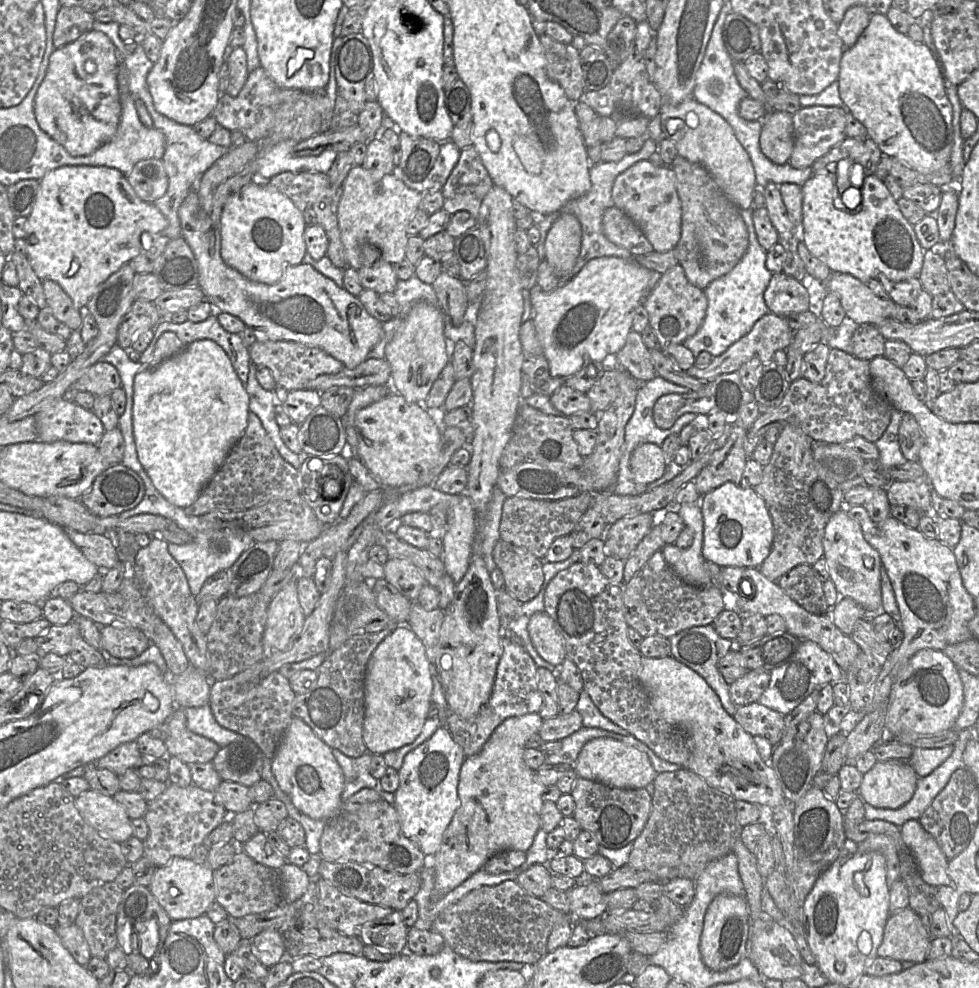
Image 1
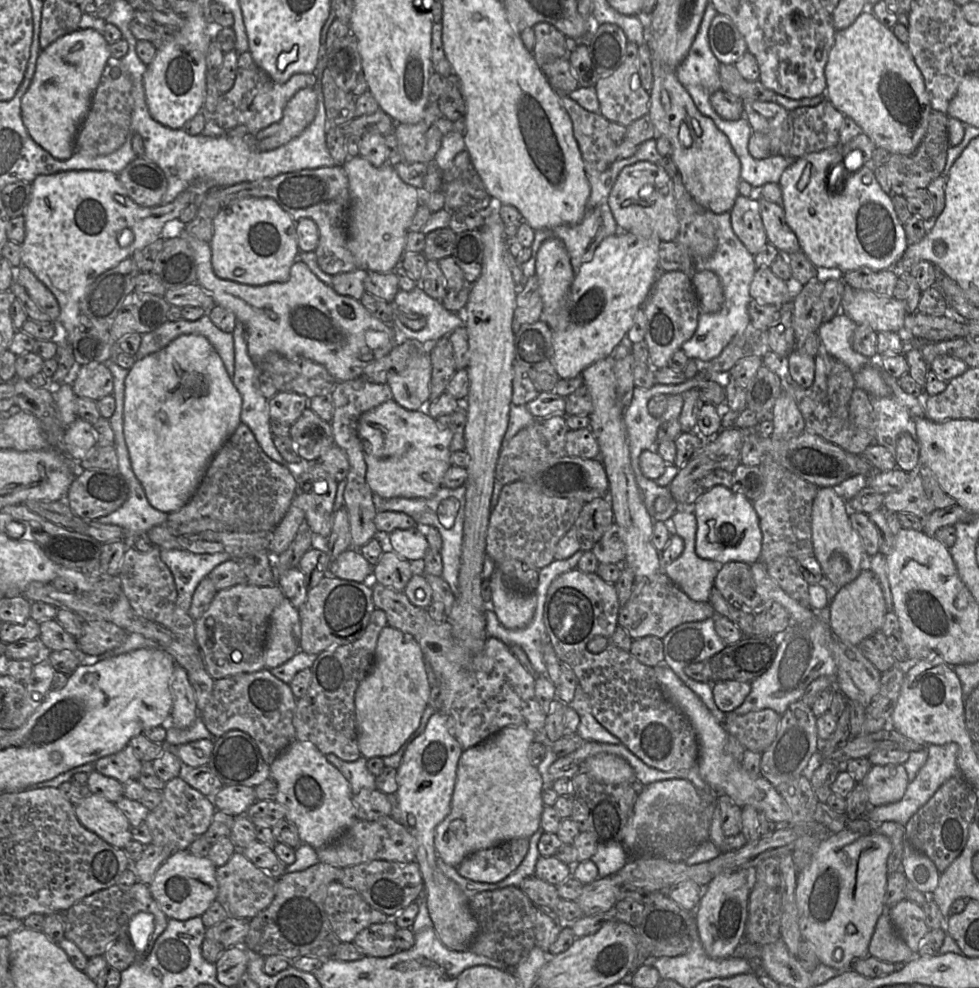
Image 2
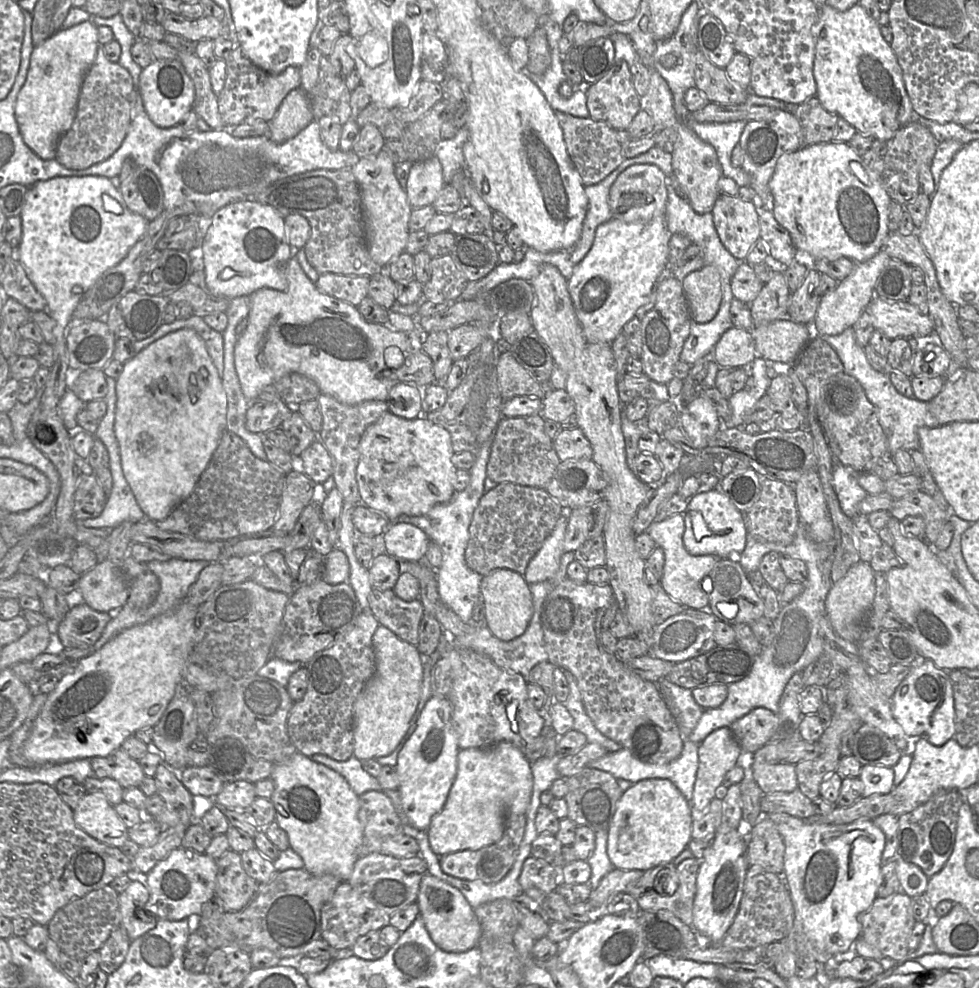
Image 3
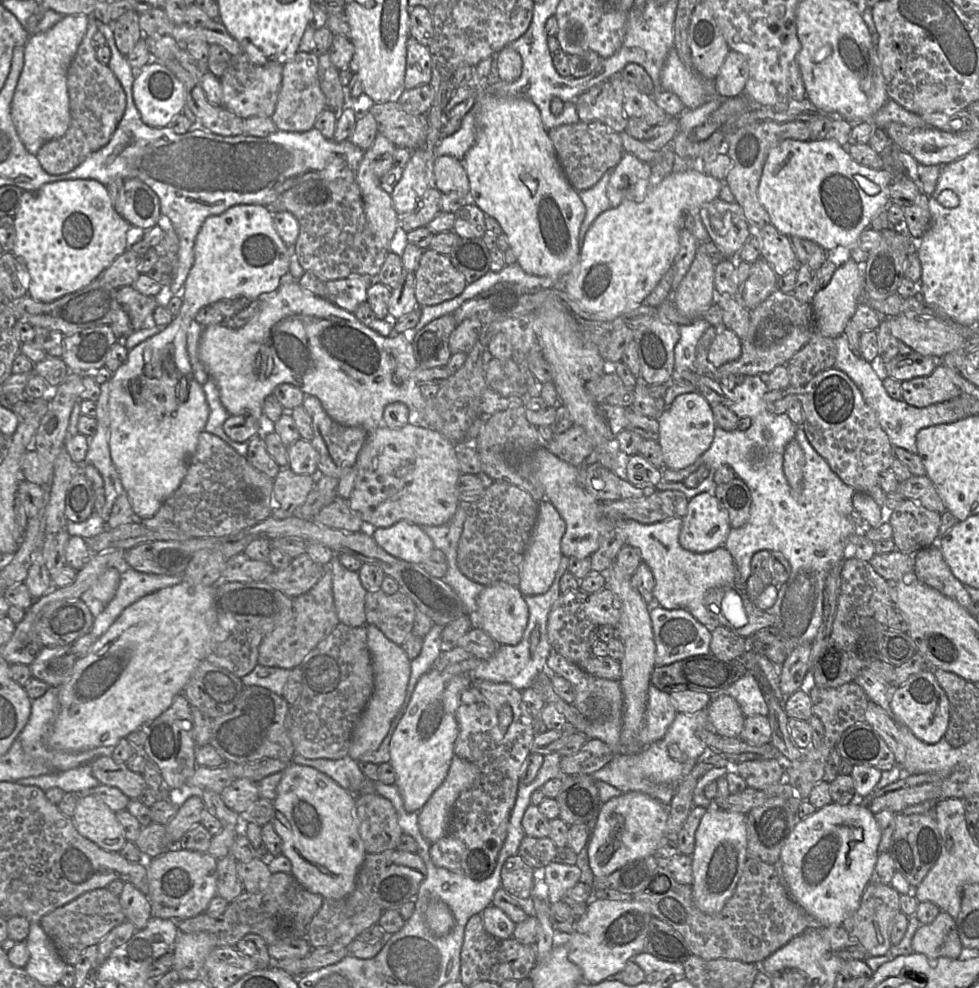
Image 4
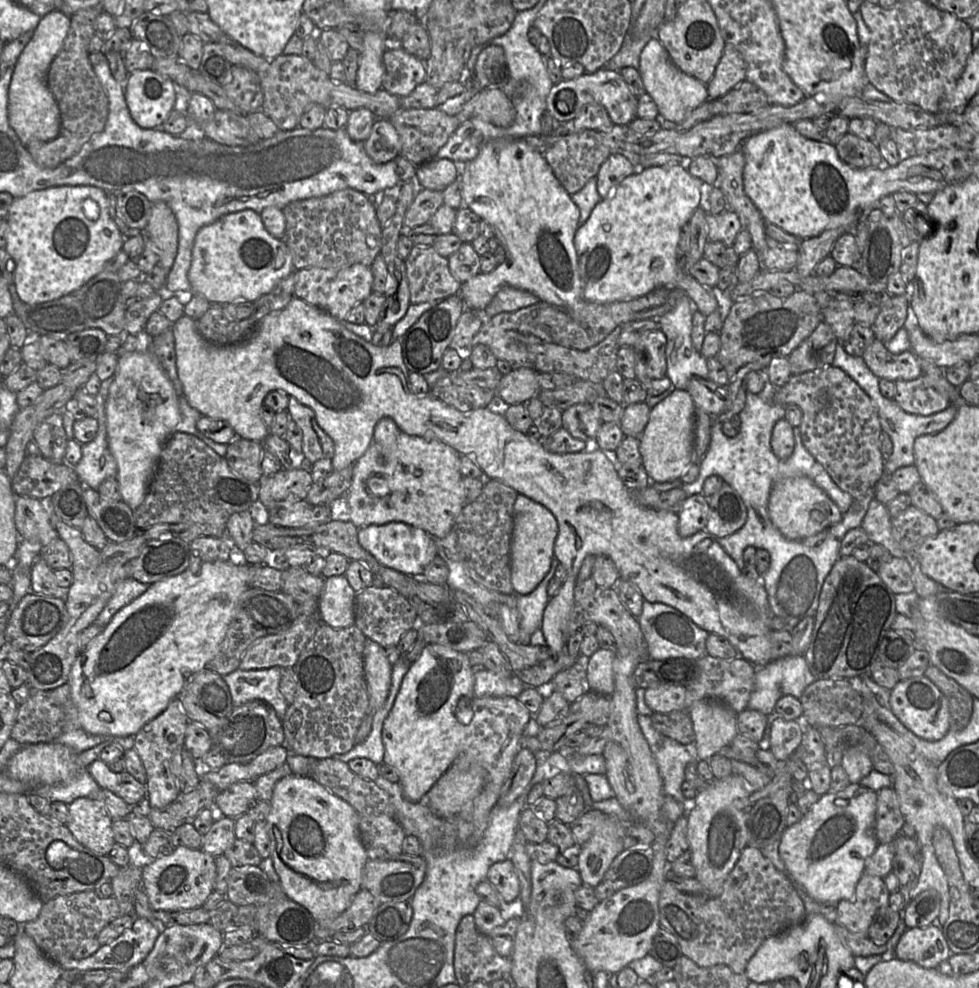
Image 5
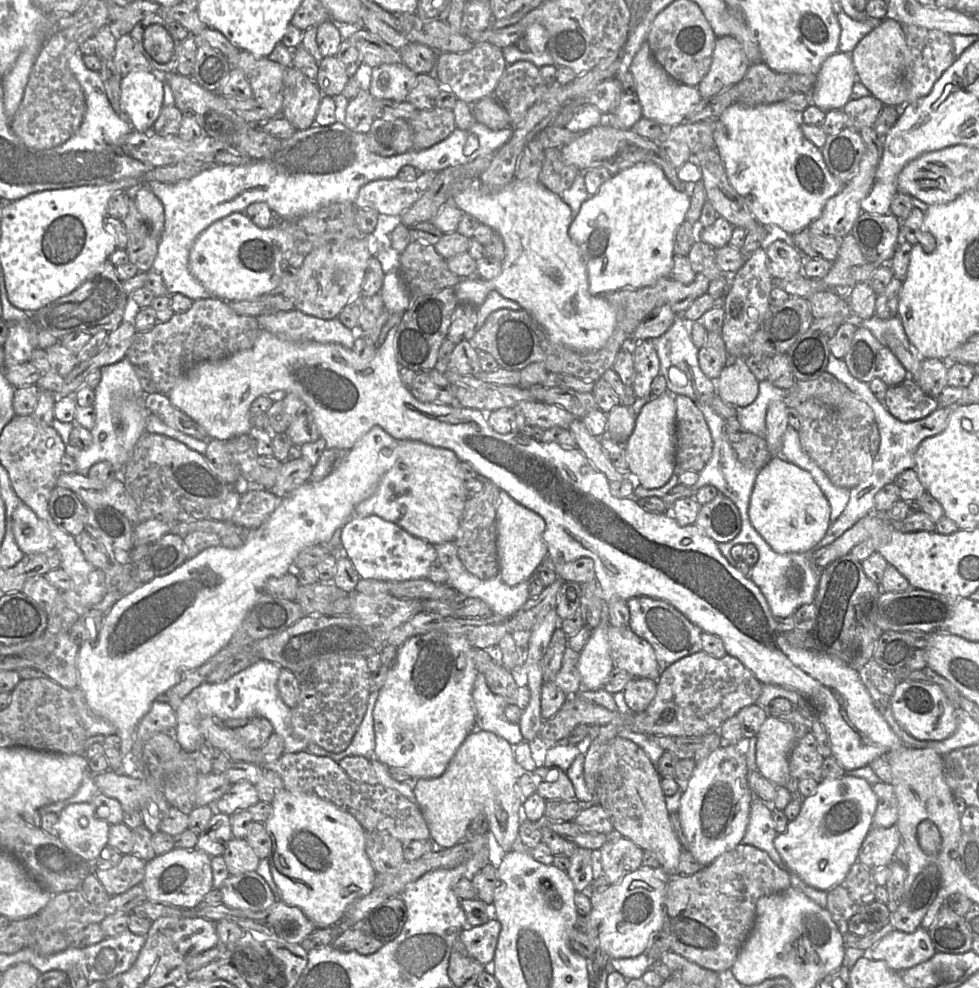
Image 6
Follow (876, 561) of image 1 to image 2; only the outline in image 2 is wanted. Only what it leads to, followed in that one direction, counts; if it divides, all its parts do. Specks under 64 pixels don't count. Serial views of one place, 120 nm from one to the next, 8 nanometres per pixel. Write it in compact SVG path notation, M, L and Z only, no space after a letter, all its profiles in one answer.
M832 487L818 489L811 515L813 556L820 563L825 578L837 589L852 582L862 570L867 569L871 557L864 549L859 534L852 527L849 514L847 502Z

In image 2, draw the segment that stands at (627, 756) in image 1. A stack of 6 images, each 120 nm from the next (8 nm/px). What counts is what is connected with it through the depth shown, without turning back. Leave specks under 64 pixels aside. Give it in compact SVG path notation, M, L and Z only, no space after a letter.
M601 753L587 758L580 770L605 784L622 784L636 781L634 769L622 757Z

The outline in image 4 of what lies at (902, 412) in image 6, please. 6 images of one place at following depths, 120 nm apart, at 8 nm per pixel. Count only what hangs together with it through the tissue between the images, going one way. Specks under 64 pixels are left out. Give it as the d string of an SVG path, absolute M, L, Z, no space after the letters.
M942 364L928 376L902 381L901 391L902 400L916 408L949 401L962 394L950 377L950 369Z

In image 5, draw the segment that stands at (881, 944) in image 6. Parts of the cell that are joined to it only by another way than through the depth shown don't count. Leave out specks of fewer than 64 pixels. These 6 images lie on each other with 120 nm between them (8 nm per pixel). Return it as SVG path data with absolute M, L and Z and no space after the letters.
M933 923L924 928L907 928L895 948L894 957L925 968L937 968L952 955L941 926Z

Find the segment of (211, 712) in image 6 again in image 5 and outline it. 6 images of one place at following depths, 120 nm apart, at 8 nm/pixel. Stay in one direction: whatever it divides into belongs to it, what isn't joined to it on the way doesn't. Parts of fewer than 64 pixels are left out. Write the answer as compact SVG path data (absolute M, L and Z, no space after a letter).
M284 668L236 670L224 675L229 687L234 707L239 707L253 700L263 700L270 704L279 719L283 720L289 704L279 690L279 683Z

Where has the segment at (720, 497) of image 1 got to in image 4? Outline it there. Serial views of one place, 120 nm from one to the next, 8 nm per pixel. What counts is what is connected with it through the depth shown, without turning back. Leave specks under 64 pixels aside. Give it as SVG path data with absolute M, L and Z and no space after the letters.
M702 492L688 500L686 514L681 518L679 543L685 550L705 553L724 545L731 525L727 510L713 493Z

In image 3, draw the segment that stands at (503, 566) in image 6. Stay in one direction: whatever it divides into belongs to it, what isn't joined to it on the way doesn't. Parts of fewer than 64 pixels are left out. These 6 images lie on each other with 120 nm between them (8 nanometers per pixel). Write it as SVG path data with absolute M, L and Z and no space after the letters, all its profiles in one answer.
M567 512L562 515L551 534L545 539L543 545L530 560L524 579L530 585L549 580L557 573L560 567L560 559L563 555L563 542L568 525Z

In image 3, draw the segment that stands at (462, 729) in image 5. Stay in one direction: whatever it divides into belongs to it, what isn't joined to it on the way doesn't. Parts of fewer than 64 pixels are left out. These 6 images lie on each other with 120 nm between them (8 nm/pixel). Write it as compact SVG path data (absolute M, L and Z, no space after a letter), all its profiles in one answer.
M432 695L417 718L414 731L404 743L397 757L395 771L399 779L397 790L400 795L401 806L409 823L420 831L426 831L432 817L444 807L456 776L459 747L451 715L452 706L450 700Z

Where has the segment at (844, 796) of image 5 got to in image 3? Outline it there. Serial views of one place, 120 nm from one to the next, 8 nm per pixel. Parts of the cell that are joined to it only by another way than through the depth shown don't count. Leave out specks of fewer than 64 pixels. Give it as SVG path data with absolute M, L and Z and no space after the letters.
M766 813L776 825L784 844L784 880L790 892L794 911L794 932L802 931L817 950L830 956L847 952L861 934L863 915L877 898L886 843L883 831L873 820L858 820L850 824L832 825L803 820L786 813Z

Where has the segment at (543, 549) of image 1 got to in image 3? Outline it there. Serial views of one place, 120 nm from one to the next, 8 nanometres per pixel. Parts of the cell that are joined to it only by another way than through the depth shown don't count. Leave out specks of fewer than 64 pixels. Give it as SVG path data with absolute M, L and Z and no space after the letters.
M510 482L497 484L483 494L473 512L465 550L467 566L482 576L500 568L524 575L530 560L566 512L545 488Z

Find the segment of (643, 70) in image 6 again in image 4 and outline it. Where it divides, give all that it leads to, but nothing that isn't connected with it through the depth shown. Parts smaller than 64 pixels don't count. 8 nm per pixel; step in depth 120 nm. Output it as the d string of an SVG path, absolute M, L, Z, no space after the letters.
M675 48L668 52L662 66L660 89L677 95L686 110L697 109L707 102L699 77L685 66Z

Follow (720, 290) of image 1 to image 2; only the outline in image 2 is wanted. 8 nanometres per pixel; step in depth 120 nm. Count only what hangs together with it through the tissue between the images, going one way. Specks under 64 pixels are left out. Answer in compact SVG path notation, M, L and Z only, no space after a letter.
M705 210L704 214L715 228L717 247L711 256L695 259L693 271L710 270L716 273L722 284L724 302L718 312L701 311L697 329L694 335L682 345L682 350L689 359L698 358L706 362L719 356L738 333L751 326L748 313L748 305L753 300L750 295L750 284L758 267L755 264L754 255L747 250L734 233L729 212L716 214Z

